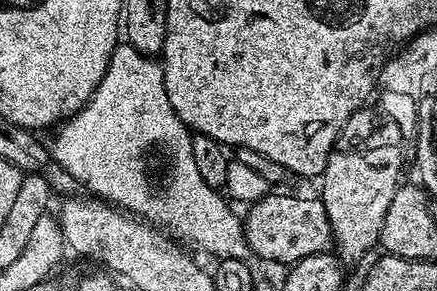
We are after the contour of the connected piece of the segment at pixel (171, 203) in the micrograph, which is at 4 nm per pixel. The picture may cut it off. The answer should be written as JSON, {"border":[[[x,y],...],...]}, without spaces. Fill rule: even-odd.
{"border":[[[118,44],[107,64],[107,72],[103,80],[99,80],[95,92],[85,101],[83,109],[78,110],[61,128],[53,146],[51,142],[51,158],[63,168],[67,168],[67,172],[71,172],[78,187],[86,186],[90,190],[88,191],[90,195],[114,207],[132,212],[150,223],[162,222],[166,226],[164,227],[166,231],[174,230],[175,233],[190,238],[199,249],[214,254],[214,259],[246,260],[250,257],[251,251],[247,244],[242,215],[240,213],[237,215],[228,206],[230,203],[221,190],[211,188],[203,180],[203,176],[199,176],[199,167],[195,165],[193,155],[193,134],[189,127],[183,124],[183,120],[175,116],[171,100],[167,100],[165,68],[156,57],[139,52],[128,44]],[[152,146],[158,146],[159,149],[169,153],[169,175],[165,178],[165,187],[162,188],[158,198],[153,198],[149,178],[145,175],[145,153]]]}

